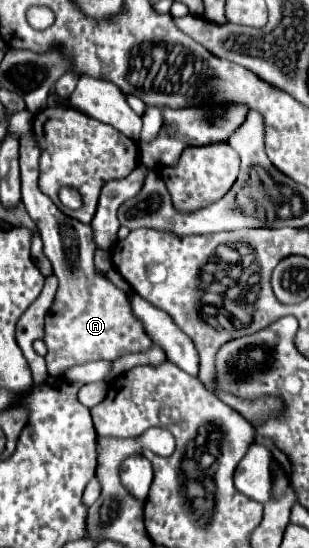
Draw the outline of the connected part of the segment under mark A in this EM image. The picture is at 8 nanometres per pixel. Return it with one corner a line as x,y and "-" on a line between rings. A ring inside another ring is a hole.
32,133
20,137
20,173
22,173
22,203
28,209
28,215
32,217
32,221
38,225
38,233
44,241
44,255
50,259
52,267
54,267
54,275
58,277
58,291
56,291
56,299
48,311
46,317
46,327
44,327
44,343
48,347
46,353
46,365
48,365
48,373
52,377
62,377
68,369
76,367
76,365
84,365
88,361
98,361
98,359
106,359
106,361
116,361
126,353
146,353
152,347
150,337
146,337
140,321
136,321
136,317
130,311
130,303
128,303
128,295
122,289
116,289
116,285
96,269
94,265
94,251
96,245
92,241
92,229
68,215
64,215
52,201
48,195
44,195
38,189
39,178
39,157
40,147
34,139

